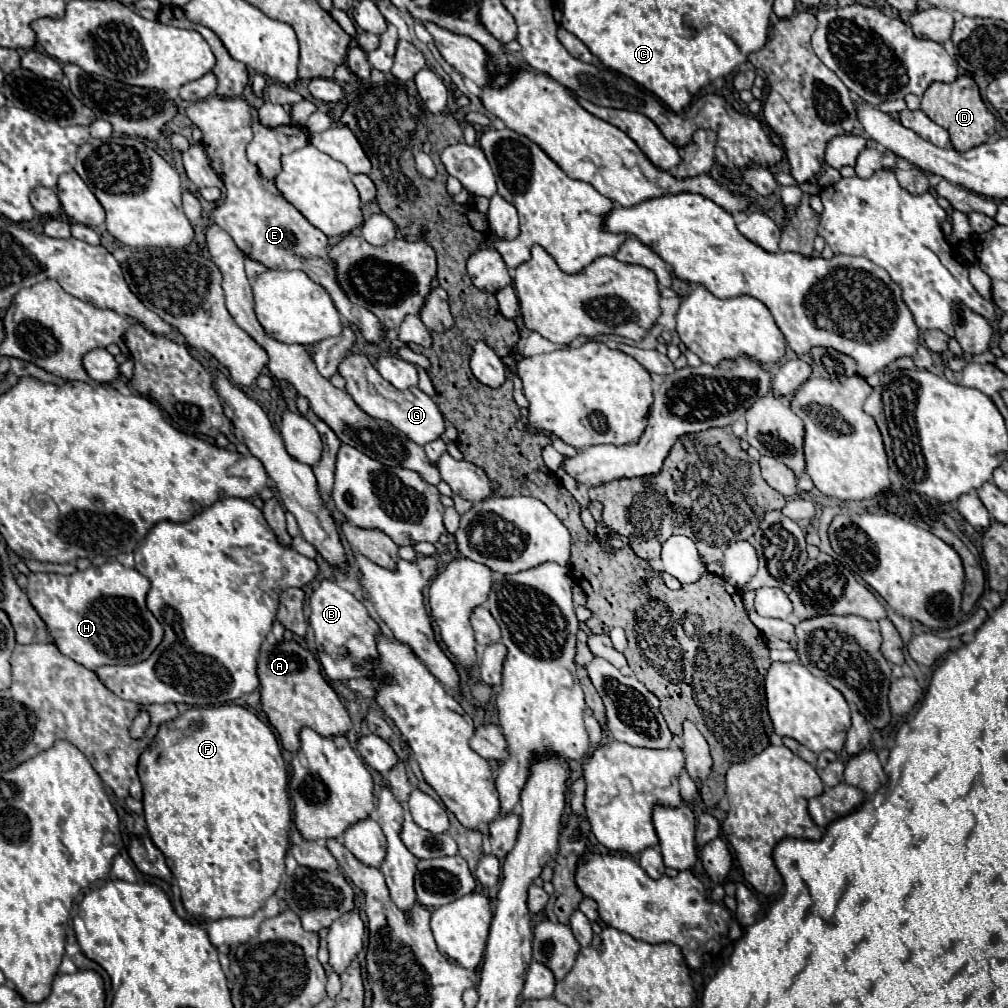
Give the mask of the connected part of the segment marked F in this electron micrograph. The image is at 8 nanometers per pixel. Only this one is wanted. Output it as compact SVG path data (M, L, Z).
M223 704L211 708L191 708L185 714L177 716L175 720L163 724L157 736L151 740L149 748L139 758L139 778L143 784L143 808L145 808L145 822L153 844L163 852L169 860L169 868L181 888L181 900L189 916L205 916L209 920L231 918L231 916L253 916L263 904L273 896L277 886L281 884L285 872L285 854L289 848L289 828L291 828L291 804L287 796L287 770L285 762L277 744L275 734L267 724L263 724L253 712L237 704Z

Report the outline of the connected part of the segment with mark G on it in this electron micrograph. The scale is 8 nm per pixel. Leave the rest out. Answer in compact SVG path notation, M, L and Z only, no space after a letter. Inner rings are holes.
M347 354L339 364L339 374L347 382L349 396L355 400L355 404L363 412L367 412L371 418L393 424L397 430L401 430L405 436L409 436L415 444L425 446L427 442L441 438L441 434L445 432L443 414L427 394L423 394L417 386L411 386L407 390L391 388L391 384L387 384L387 380L383 380L383 376L379 376L377 368L371 364L371 360L365 354Z

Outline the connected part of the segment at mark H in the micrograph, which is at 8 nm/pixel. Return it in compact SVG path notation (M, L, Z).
M105 562L103 566L91 566L87 570L63 576L63 574L29 574L25 594L37 614L47 624L51 636L55 636L57 648L73 658L77 664L95 670L105 664L137 664L151 656L151 652L163 640L163 628L157 618L145 606L145 594L149 580L135 568L125 568L119 562Z

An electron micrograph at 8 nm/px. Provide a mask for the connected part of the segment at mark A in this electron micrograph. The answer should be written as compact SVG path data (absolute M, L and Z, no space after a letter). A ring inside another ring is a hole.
M267 638L263 642L257 672L261 680L261 706L271 726L279 732L283 748L289 752L299 750L301 728L311 728L325 738L347 734L351 730L351 718L335 690L321 676L321 666L315 656L293 640L277 644L273 644L273 640L275 638Z

